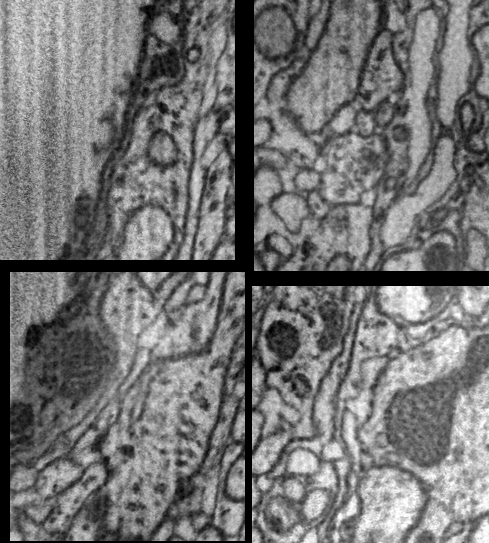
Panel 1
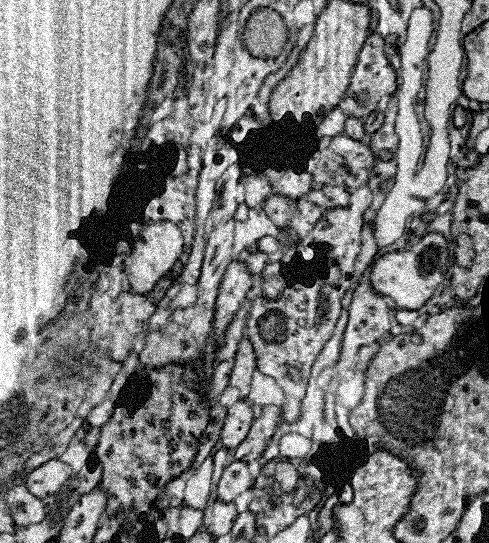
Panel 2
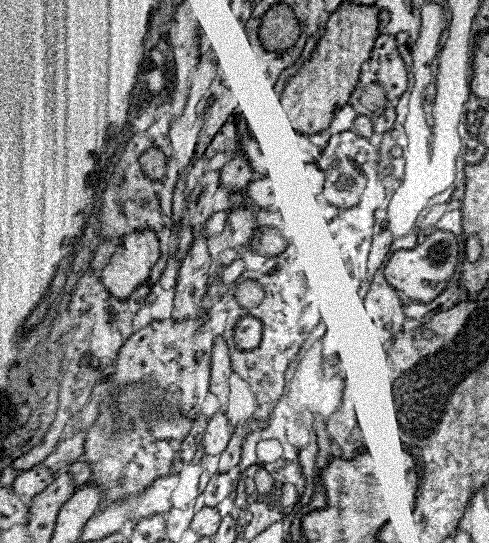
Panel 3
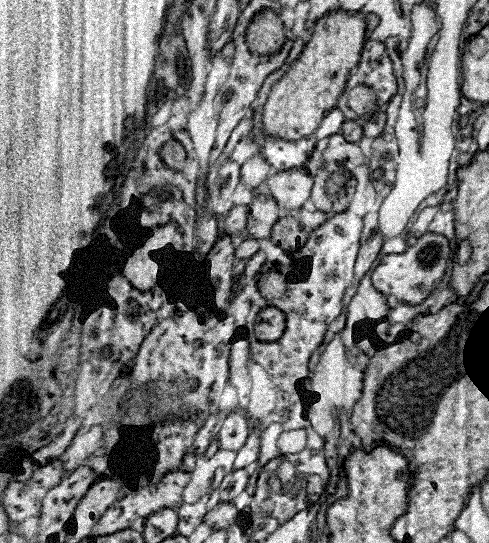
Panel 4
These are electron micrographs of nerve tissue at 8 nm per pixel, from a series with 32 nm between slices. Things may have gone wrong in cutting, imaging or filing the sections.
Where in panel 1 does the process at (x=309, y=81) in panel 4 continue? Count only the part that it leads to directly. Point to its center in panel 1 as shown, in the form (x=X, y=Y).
(x=331, y=78)

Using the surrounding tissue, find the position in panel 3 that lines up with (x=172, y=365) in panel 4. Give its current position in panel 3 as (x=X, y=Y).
(x=153, y=372)

